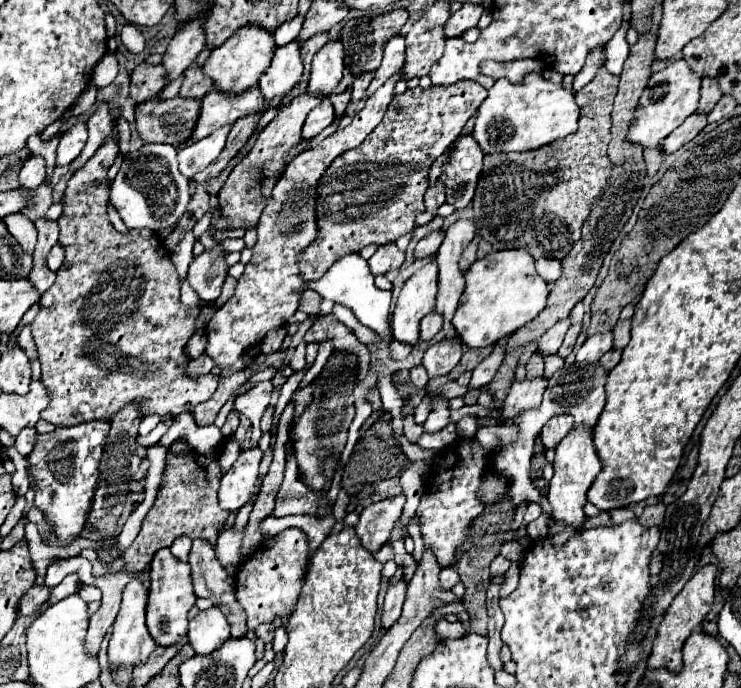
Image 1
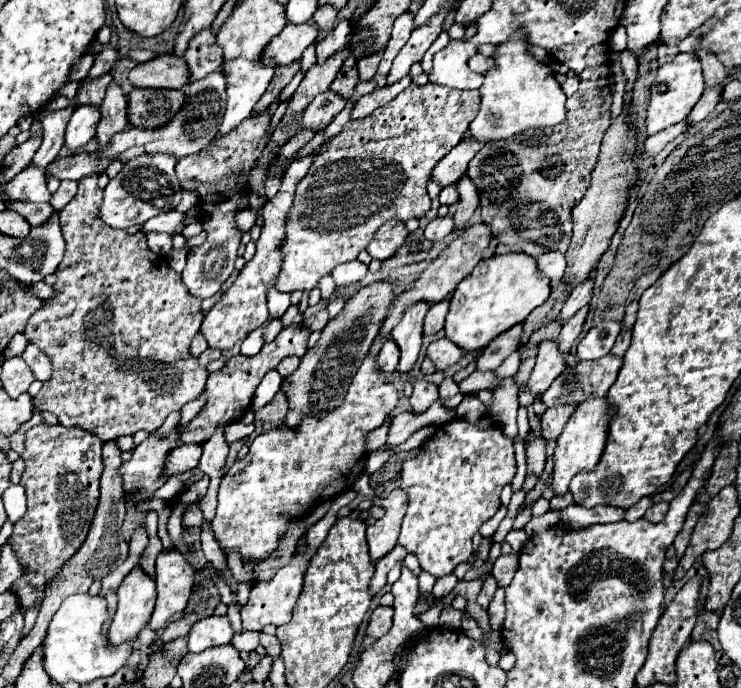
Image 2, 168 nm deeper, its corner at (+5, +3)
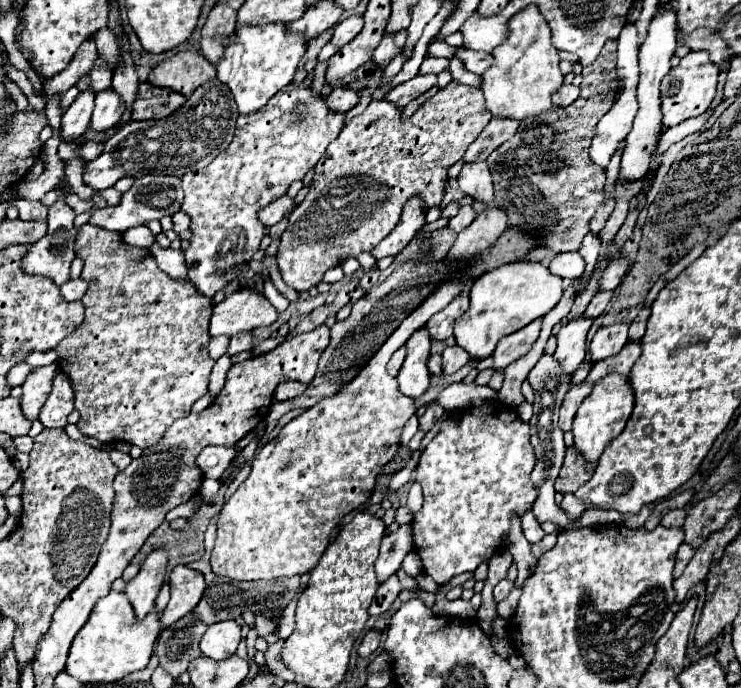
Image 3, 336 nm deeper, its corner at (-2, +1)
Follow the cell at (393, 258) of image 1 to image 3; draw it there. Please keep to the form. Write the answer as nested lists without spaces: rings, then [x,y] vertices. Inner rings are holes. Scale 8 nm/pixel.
[[[413,196],[403,206],[403,214],[395,230],[383,242],[379,242],[371,250],[371,254],[375,256],[375,260],[385,258],[385,256],[397,256],[423,226],[425,226],[425,204],[419,196]]]

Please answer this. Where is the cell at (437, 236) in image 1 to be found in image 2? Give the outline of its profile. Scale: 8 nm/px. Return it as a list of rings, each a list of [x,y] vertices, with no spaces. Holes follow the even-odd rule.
[[[444,216],[444,218],[436,218],[432,220],[426,230],[424,230],[424,238],[430,242],[442,242],[444,238],[448,238],[452,232],[452,218]]]

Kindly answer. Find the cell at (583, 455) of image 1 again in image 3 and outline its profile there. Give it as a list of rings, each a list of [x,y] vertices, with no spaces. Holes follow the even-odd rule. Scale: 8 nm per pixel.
[[[611,374],[595,384],[593,392],[583,400],[583,404],[579,406],[575,420],[573,420],[575,446],[585,456],[585,460],[589,460],[589,462],[599,460],[603,448],[625,428],[625,424],[633,412],[633,404],[635,404],[635,396],[629,386],[629,376]]]

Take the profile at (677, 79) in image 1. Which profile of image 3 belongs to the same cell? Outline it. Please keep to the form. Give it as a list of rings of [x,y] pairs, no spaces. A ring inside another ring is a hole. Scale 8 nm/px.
[[[701,50],[683,56],[681,62],[675,68],[671,68],[661,82],[661,110],[663,110],[665,128],[671,128],[675,124],[685,122],[687,118],[703,114],[715,98],[717,76],[719,76],[719,68],[709,60],[709,52]]]

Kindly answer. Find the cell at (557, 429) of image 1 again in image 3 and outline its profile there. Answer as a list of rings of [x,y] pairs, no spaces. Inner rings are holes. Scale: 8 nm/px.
[[[583,382],[583,384],[579,384],[579,386],[573,386],[573,388],[567,392],[567,396],[565,396],[565,400],[563,400],[563,406],[561,406],[561,412],[559,412],[559,428],[561,428],[563,432],[569,432],[569,430],[571,430],[571,422],[573,422],[573,418],[575,418],[575,412],[577,412],[577,408],[581,406],[583,398],[585,398],[589,392],[591,392],[591,386],[589,386],[587,382]]]

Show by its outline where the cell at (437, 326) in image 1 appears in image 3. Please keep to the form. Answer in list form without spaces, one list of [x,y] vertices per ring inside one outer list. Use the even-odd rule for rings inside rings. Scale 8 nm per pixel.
[[[465,288],[447,308],[443,308],[435,316],[431,316],[431,320],[425,326],[429,336],[433,340],[447,340],[449,336],[453,336],[453,322],[463,312],[467,312],[467,308],[469,308],[469,294],[467,294],[467,288]]]

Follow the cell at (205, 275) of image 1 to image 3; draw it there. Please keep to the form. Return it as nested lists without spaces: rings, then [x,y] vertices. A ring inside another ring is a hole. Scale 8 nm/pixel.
[[[289,84],[263,110],[257,110],[249,116],[239,116],[235,140],[229,144],[225,152],[221,152],[207,168],[195,170],[183,176],[183,192],[185,200],[181,210],[191,218],[191,246],[185,250],[187,266],[189,266],[189,280],[195,288],[203,294],[213,298],[223,286],[231,282],[233,266],[249,262],[249,258],[257,252],[261,238],[267,234],[265,224],[257,218],[257,212],[283,196],[293,180],[303,180],[309,170],[315,168],[327,146],[339,136],[343,130],[345,114],[331,110],[325,102],[325,96],[315,94],[311,86]]]

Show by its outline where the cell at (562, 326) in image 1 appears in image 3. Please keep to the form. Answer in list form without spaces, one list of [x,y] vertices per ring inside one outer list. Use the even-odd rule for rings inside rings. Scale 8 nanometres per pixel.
[[[621,256],[615,258],[615,260],[607,266],[607,270],[605,270],[603,278],[601,278],[601,288],[599,288],[599,292],[603,292],[603,290],[615,290],[615,288],[621,284],[621,278],[627,274],[629,266],[631,266],[631,262],[629,262],[627,258],[621,258]]]

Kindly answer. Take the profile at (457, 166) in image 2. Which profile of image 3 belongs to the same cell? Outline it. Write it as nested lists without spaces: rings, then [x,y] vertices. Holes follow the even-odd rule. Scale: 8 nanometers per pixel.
[[[491,118],[491,122],[485,126],[485,130],[479,134],[475,144],[469,146],[463,160],[465,162],[481,162],[487,160],[487,156],[499,148],[503,142],[511,140],[519,128],[517,120],[511,118]]]

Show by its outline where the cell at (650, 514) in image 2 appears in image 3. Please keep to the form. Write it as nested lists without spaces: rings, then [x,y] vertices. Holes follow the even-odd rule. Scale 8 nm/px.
[[[685,508],[671,510],[669,514],[663,516],[661,526],[665,526],[665,528],[681,528],[683,526],[683,520],[685,520]]]

